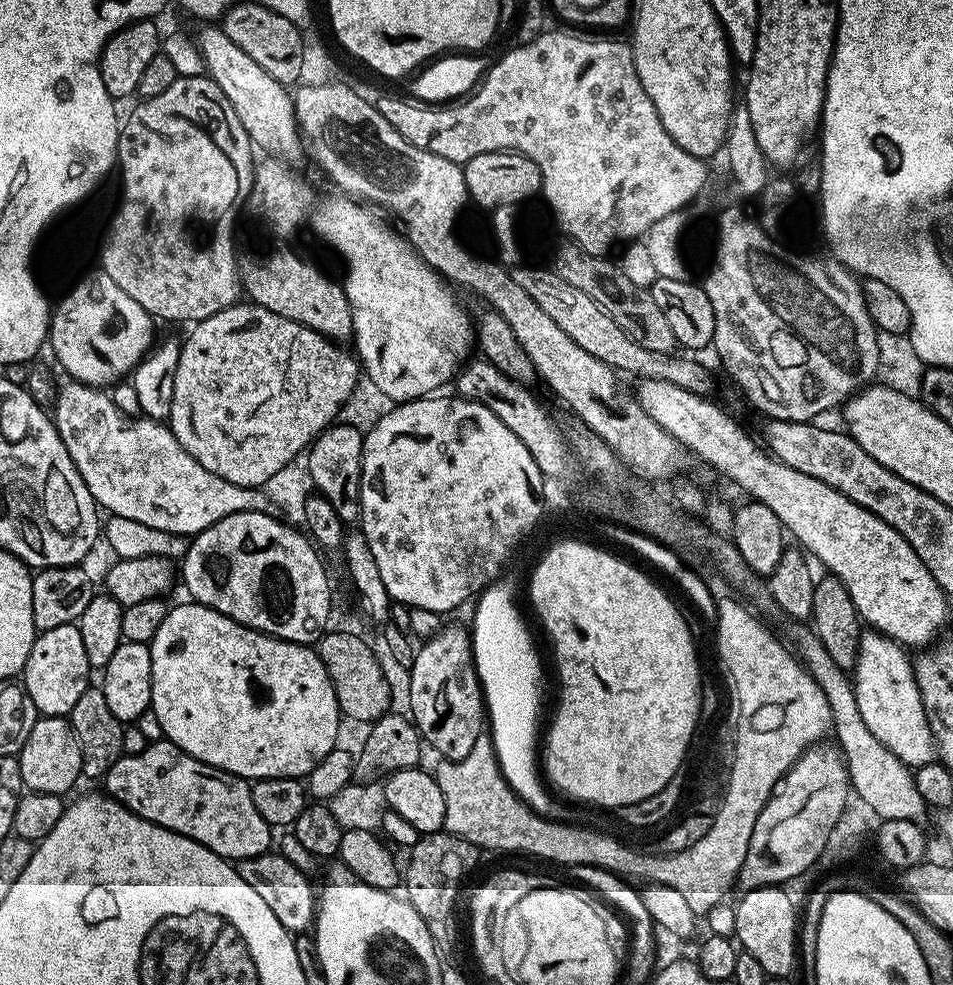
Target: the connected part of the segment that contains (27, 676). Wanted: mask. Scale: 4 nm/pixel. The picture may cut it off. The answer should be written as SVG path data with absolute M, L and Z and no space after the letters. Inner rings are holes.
M67 624L66 626L54 626L54 630L46 630L37 635L34 646L24 663L22 683L30 694L40 716L67 717L71 713L74 702L78 702L78 698L82 698L84 691L89 688L88 675L90 675L90 669L86 658L86 649L82 647L80 629L76 624Z

